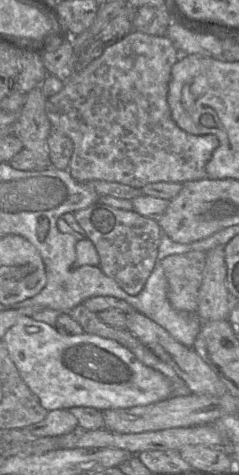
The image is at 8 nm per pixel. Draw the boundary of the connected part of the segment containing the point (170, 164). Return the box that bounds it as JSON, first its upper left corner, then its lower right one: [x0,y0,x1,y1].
[45,29,219,189]

